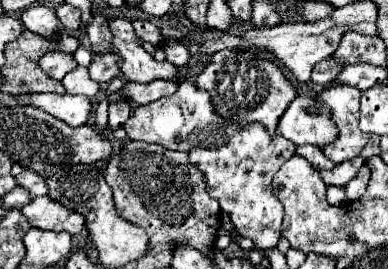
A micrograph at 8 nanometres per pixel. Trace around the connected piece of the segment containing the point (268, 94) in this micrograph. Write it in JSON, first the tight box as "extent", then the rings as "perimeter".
{"extent":[195,49,299,133],"perimeter":[[[223,49],[211,57],[211,63],[201,71],[195,85],[207,89],[215,111],[235,123],[259,121],[267,127],[269,133],[277,131],[279,117],[287,105],[299,95],[295,85],[283,75],[279,63],[271,59],[257,57],[253,49]]]}

